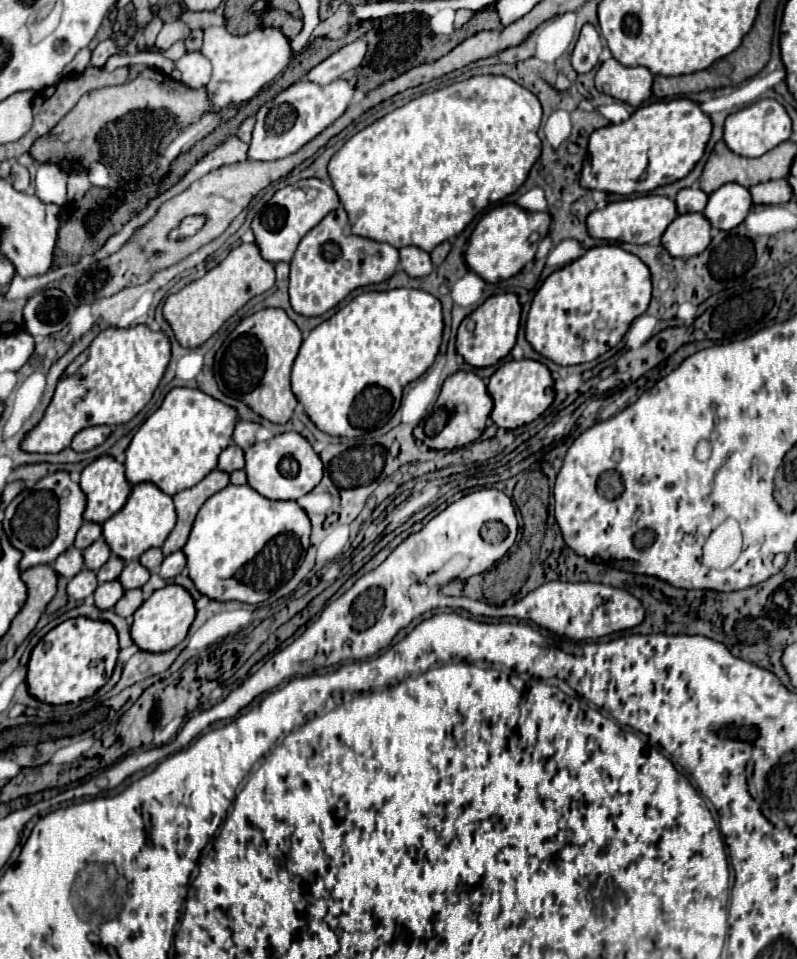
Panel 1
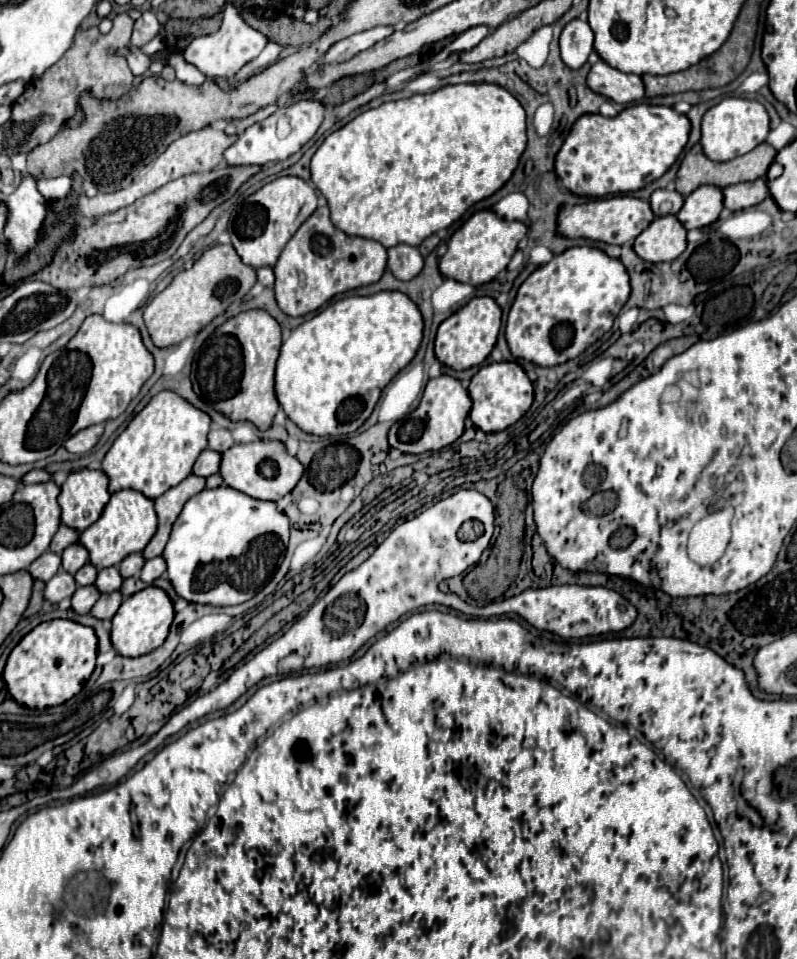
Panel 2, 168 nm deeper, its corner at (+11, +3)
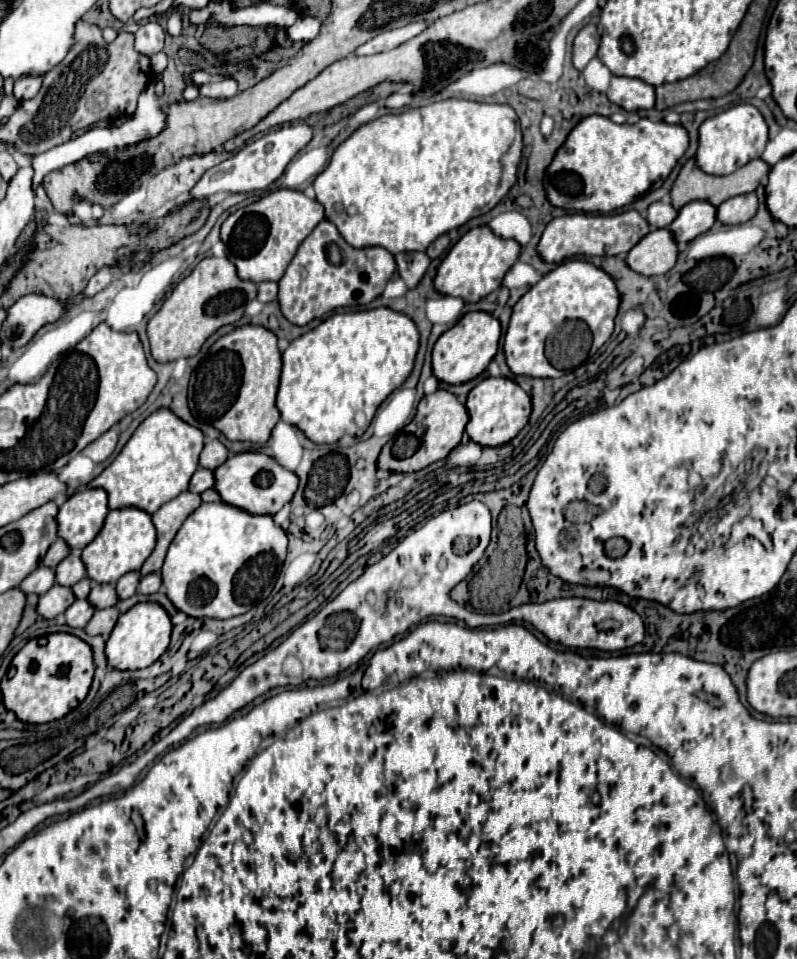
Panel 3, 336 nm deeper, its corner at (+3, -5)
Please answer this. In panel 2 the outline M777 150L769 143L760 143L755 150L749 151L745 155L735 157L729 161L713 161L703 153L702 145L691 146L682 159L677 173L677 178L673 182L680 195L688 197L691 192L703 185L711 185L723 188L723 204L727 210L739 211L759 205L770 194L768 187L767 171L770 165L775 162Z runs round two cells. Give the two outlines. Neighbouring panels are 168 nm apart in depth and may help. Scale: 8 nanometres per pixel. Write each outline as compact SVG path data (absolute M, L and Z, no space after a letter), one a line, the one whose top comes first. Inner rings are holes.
M760 143L755 150L749 151L745 155L735 157L729 161L713 161L703 153L702 145L696 144L691 146L691 149L687 151L684 159L682 159L677 173L677 178L673 182L676 190L679 191L680 195L688 197L691 192L703 185L711 185L717 187L728 187L735 185L736 183L755 181L755 179L766 178L767 171L770 165L775 162L775 156L777 150L769 145L769 143Z
M760 178L724 187L724 207L734 212L759 205L770 194L767 180Z

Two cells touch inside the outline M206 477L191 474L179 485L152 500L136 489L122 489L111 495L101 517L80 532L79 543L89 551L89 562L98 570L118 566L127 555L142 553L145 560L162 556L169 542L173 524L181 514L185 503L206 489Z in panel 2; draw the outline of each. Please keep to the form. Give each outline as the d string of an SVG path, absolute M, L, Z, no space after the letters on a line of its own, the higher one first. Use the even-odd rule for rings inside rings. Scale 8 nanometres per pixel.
M191 474L181 481L179 485L171 487L169 491L153 500L154 508L157 513L158 529L143 549L142 554L145 560L154 559L162 556L162 553L169 542L173 524L181 514L185 503L206 489L206 477Z
M122 489L111 495L101 517L80 532L79 543L89 551L89 562L98 570L118 566L127 555L142 553L158 529L154 503L136 489Z

